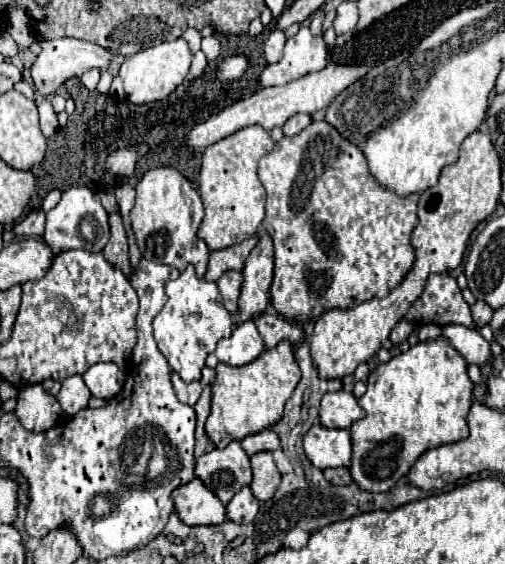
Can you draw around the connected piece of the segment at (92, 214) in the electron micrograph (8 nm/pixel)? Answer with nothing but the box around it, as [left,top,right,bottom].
[43,186,109,252]

